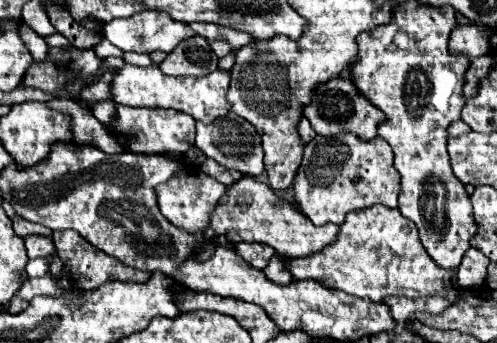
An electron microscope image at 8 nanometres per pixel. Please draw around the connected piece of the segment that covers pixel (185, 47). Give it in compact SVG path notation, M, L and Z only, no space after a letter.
M202 36L184 40L172 50L160 64L160 70L168 76L206 76L218 68L218 58L210 44Z

